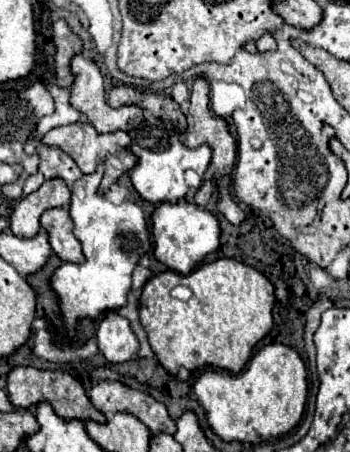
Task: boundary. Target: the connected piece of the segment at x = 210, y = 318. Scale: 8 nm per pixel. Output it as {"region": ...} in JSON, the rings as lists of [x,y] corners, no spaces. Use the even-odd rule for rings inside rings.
{"region":[[[220,258],[212,264],[202,264],[190,274],[178,274],[178,272],[166,270],[152,276],[146,282],[140,296],[140,320],[142,320],[142,326],[146,328],[154,354],[158,356],[160,364],[170,374],[176,374],[180,366],[186,366],[190,372],[214,366],[214,368],[222,368],[222,370],[238,374],[250,360],[252,348],[270,332],[274,302],[276,302],[274,286],[270,284],[266,276],[262,276],[258,270],[238,260]],[[178,284],[188,286],[192,290],[192,298],[188,302],[182,302],[170,296],[170,290]]]}

